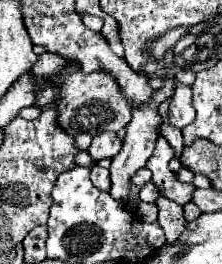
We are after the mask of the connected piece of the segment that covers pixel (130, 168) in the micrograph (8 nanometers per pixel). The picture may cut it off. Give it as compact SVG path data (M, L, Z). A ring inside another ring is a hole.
M165 78L163 82L163 88L155 90L155 100L151 100L151 108L139 108L139 112L133 112L133 118L131 122L127 124L127 134L125 134L125 140L123 140L123 148L121 152L113 158L111 162L111 190L109 194L119 202L119 204L127 204L129 200L129 192L131 192L131 176L143 168L147 164L147 160L151 158L153 154L153 148L155 148L155 142L157 142L157 124L161 124L161 118L157 114L157 106L165 100L173 96L173 78Z

